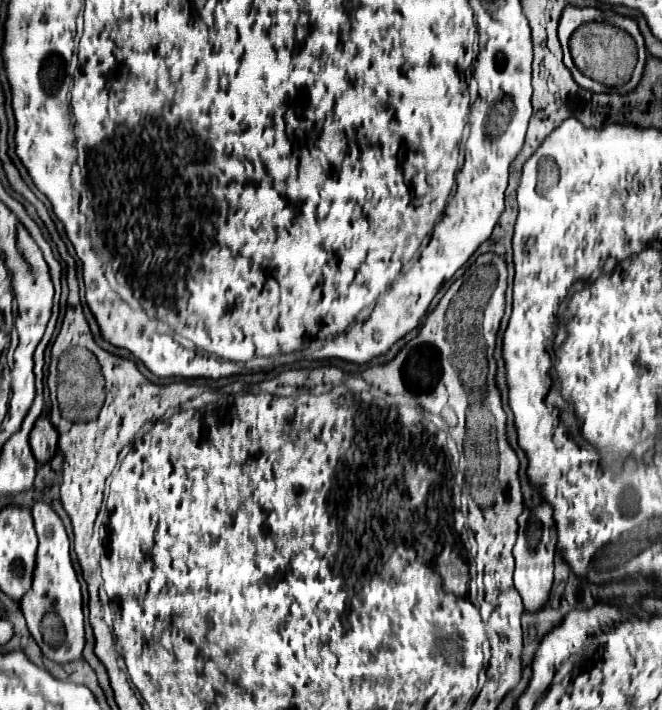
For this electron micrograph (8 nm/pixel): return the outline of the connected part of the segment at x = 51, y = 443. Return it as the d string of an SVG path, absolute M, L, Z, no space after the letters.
M42 414L38 422L34 422L34 430L30 432L30 448L34 450L34 458L38 464L46 464L54 456L56 442L58 442L56 428L48 420L48 416Z

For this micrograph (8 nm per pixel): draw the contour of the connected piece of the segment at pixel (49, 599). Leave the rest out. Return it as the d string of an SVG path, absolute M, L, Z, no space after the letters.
M34 502L32 506L34 526L38 534L38 552L34 566L34 584L28 594L22 596L20 608L26 618L28 630L42 654L54 662L72 662L82 658L84 648L84 614L82 614L82 594L80 582L72 568L68 534L60 516L46 502Z

